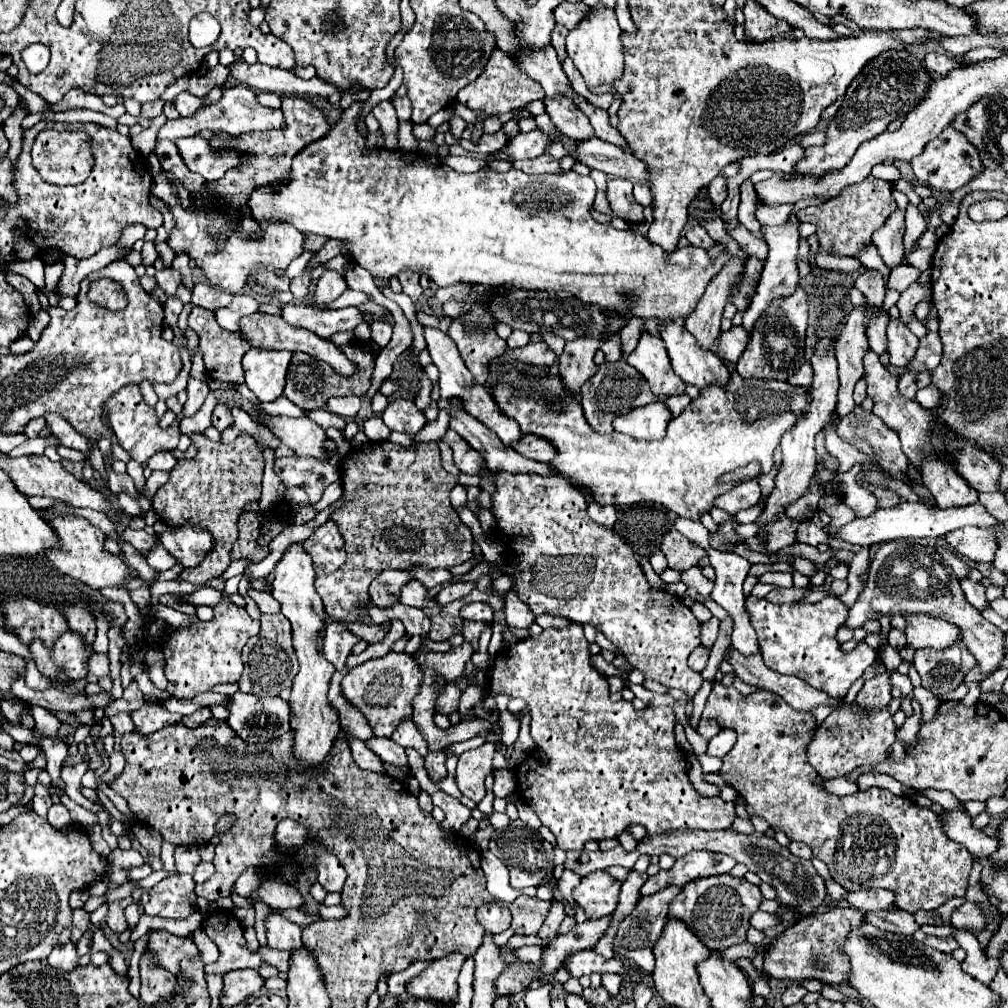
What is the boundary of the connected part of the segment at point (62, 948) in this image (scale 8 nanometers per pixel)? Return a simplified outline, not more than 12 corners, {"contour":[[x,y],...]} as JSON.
{"contour":[[57,945],[47,963],[55,971],[73,971],[77,967],[75,945]]}

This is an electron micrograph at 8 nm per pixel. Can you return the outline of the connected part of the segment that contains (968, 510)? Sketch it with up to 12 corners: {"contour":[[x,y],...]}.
{"contour":[[897,503],[833,537],[871,547],[999,525],[983,505],[949,511]]}

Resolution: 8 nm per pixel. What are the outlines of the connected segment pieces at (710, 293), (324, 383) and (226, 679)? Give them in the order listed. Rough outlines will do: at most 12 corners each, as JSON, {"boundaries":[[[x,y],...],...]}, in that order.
{"boundaries":[[[731,257],[709,283],[685,329],[711,351],[729,301],[729,283],[745,261]],[[357,345],[361,375],[293,353],[285,397],[305,411],[331,397],[363,395],[375,355]],[[243,607],[167,627],[157,645],[174,696],[237,683],[241,649],[259,633]]]}

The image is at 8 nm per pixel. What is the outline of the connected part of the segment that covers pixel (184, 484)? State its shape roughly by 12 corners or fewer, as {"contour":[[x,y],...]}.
{"contour":[[249,433],[181,459],[153,495],[167,527],[201,527],[213,549],[175,581],[203,587],[231,563],[237,521],[261,497]]}

